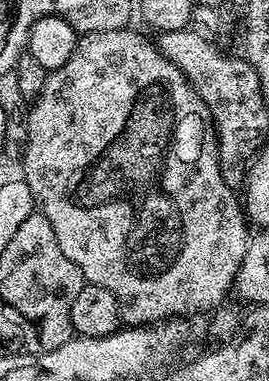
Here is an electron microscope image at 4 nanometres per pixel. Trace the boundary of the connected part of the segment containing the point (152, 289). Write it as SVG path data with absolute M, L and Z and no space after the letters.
M121 28L114 31L90 31L87 34L81 35L76 44L76 48L72 52L72 56L68 56L68 64L64 64L60 68L56 68L47 73L44 92L39 98L33 99L26 116L26 123L28 124L28 144L26 145L26 151L22 153L20 159L20 165L22 165L21 177L28 184L37 209L46 217L48 224L52 224L52 232L56 232L56 240L60 244L60 249L64 251L64 256L68 256L68 260L72 260L72 264L76 264L76 268L80 268L83 279L89 285L108 288L108 292L112 292L112 296L116 296L116 300L120 304L122 321L127 327L154 326L159 322L169 322L186 316L182 314L203 314L203 316L206 316L217 310L219 306L227 301L226 293L229 290L231 293L235 289L238 273L240 272L240 264L244 260L244 252L248 252L248 244L252 237L252 230L248 225L243 203L240 201L239 195L238 198L234 195L237 193L224 180L224 176L220 172L220 164L218 163L218 137L214 135L214 124L209 119L210 113L204 104L204 100L200 100L196 88L192 88L192 84L186 79L184 72L180 72L180 68L176 68L176 64L172 60L168 60L168 56L161 54L158 51L157 45L151 39L149 42L144 35L137 34L136 31L130 29Z

